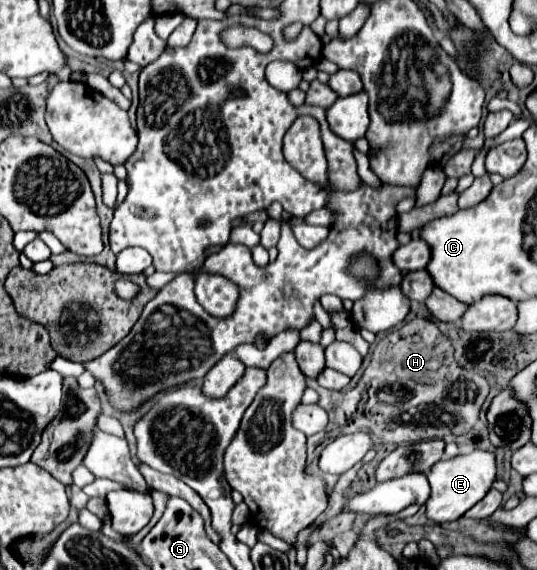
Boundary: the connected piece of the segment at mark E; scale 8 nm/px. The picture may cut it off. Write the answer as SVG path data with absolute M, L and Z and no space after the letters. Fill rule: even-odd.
M474 450L472 454L466 456L456 456L436 462L428 472L428 480L432 486L432 494L426 502L428 520L444 524L462 518L474 504L478 504L488 494L494 478L496 478L496 460L494 454L486 450Z

